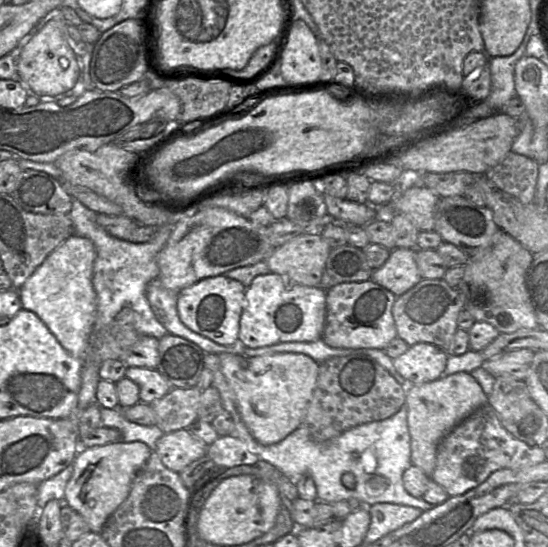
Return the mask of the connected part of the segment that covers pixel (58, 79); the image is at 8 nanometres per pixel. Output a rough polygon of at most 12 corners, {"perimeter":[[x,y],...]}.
{"perimeter":[[60,20],[23,47],[18,72],[38,95],[72,90],[76,54]]}

